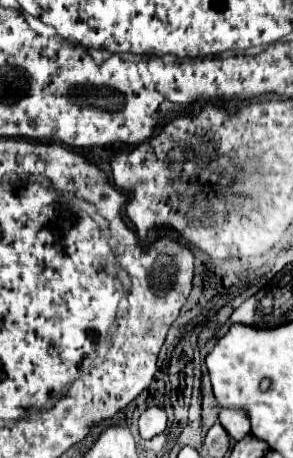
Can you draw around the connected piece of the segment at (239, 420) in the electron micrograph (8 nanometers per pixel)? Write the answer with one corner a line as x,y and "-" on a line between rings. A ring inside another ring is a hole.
220,409
220,423
226,429
227,433
239,441
250,433
250,423
248,417
242,411
228,411
228,409

